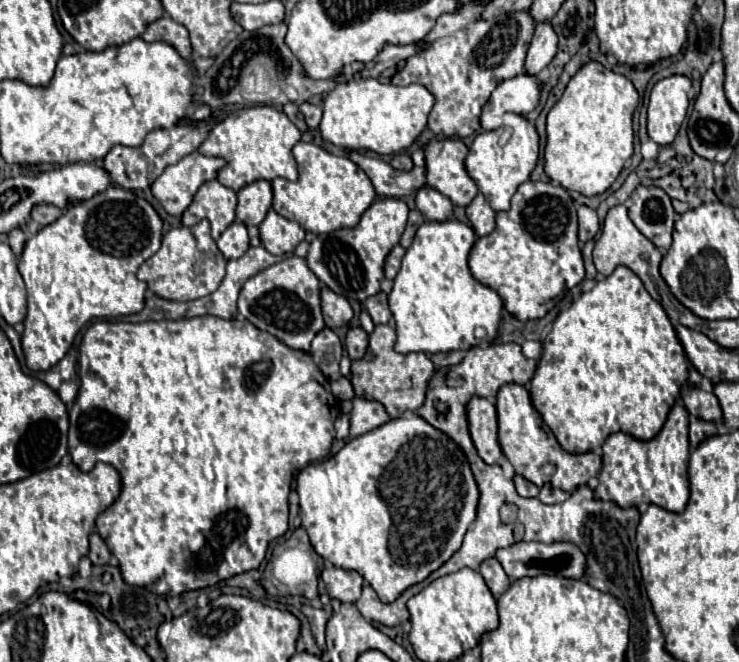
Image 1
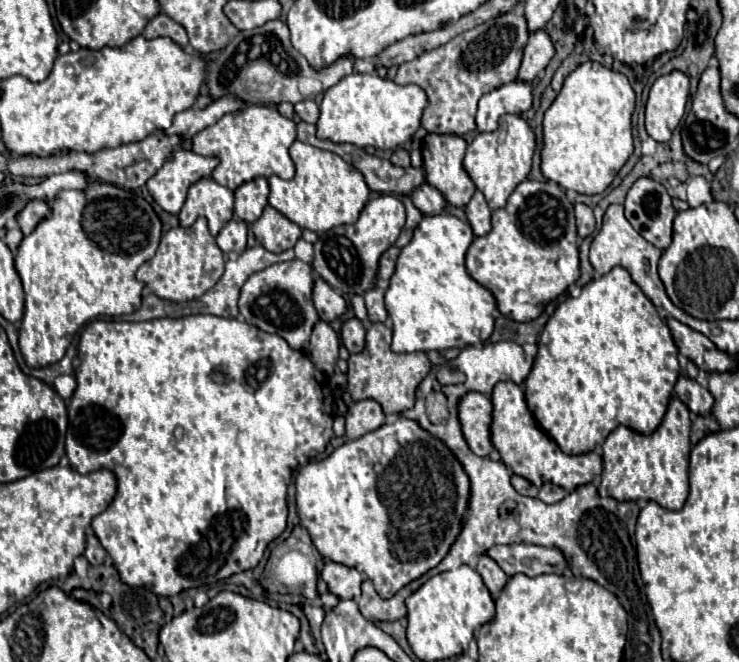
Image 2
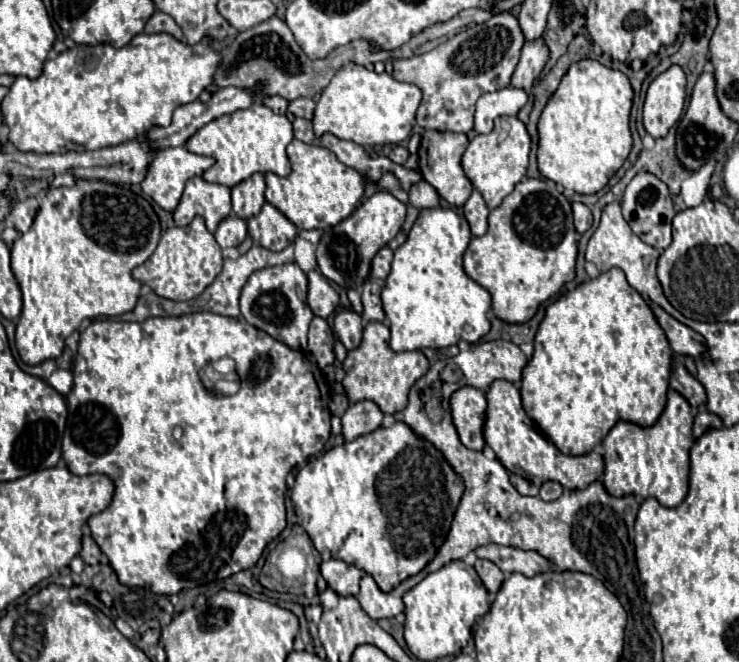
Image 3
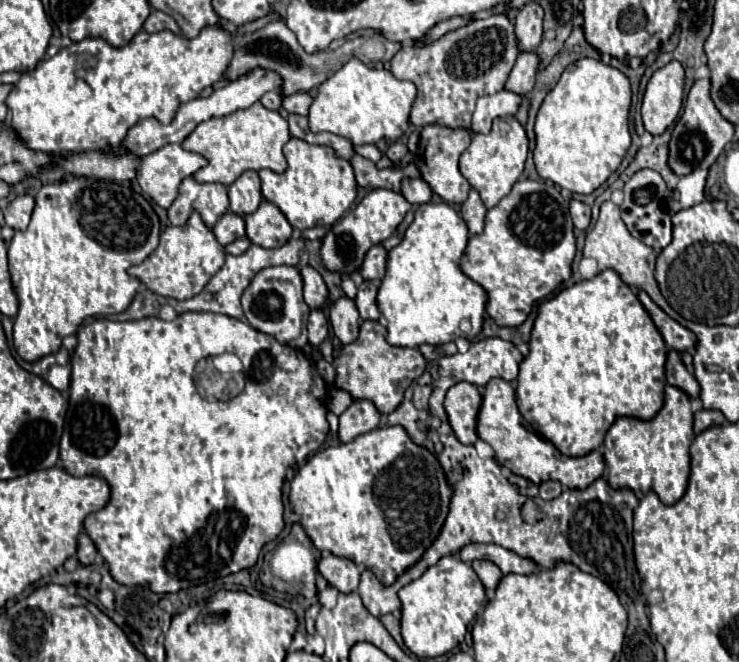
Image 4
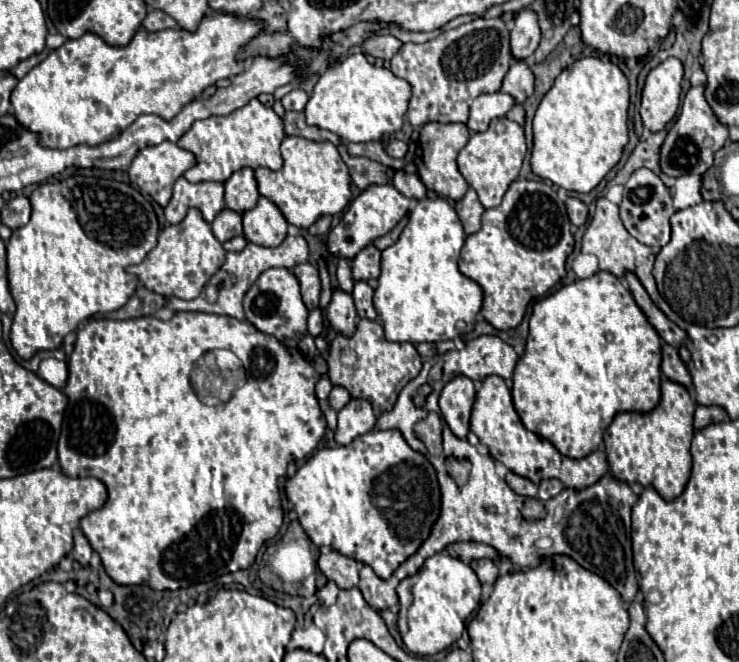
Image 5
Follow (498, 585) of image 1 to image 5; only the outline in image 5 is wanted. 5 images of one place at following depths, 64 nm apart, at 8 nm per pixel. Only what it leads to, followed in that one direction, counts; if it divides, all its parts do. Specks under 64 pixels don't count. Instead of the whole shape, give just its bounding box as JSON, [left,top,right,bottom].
[470,558,500,584]

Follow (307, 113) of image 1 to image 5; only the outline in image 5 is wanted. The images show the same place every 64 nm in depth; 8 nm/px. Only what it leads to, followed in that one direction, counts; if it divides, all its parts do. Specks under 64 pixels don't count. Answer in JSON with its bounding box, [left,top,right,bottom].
[282,88,308,112]

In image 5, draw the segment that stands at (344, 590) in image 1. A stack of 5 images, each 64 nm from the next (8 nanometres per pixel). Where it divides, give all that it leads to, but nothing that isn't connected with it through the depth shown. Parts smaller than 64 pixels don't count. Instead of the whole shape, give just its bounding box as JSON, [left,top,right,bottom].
[318,550,360,590]

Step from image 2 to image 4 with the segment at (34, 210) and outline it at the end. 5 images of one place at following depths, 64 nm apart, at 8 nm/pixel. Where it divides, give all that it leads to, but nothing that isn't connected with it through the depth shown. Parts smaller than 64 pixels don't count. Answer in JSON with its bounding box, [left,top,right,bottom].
[4,196,34,230]

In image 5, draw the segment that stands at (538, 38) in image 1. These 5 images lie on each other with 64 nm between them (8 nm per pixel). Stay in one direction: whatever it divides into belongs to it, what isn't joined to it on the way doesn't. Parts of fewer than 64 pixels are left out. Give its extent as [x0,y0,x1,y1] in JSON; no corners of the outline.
[502,60,534,102]

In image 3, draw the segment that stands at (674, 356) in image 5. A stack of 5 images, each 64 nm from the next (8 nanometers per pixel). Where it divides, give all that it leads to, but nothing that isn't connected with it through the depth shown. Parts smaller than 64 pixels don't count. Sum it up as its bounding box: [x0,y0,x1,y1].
[670,360,706,408]

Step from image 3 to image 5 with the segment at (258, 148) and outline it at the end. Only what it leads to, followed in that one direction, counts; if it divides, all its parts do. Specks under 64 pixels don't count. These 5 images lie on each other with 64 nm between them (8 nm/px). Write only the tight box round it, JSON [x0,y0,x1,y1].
[178,98,286,182]

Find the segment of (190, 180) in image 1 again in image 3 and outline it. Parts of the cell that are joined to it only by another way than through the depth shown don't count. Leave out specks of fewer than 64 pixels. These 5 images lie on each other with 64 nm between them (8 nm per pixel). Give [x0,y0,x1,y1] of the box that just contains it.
[142,146,214,212]

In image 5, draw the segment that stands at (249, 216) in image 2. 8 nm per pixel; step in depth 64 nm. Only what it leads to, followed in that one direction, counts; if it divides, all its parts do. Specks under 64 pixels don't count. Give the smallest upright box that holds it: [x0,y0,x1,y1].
[224,168,260,214]

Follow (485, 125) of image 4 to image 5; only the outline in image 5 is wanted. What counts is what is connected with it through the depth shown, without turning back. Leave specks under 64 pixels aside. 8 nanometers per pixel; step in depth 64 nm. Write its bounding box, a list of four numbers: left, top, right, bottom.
[466,92,516,132]

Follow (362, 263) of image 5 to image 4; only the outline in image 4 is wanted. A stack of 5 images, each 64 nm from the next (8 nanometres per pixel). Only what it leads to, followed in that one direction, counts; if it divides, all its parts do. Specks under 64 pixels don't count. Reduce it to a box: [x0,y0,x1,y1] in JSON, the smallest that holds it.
[360,246,388,280]

